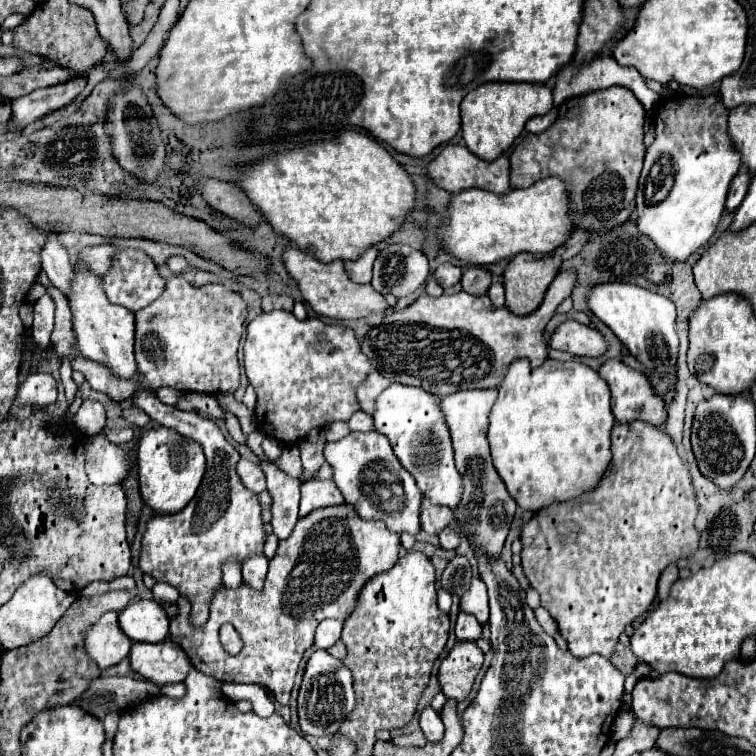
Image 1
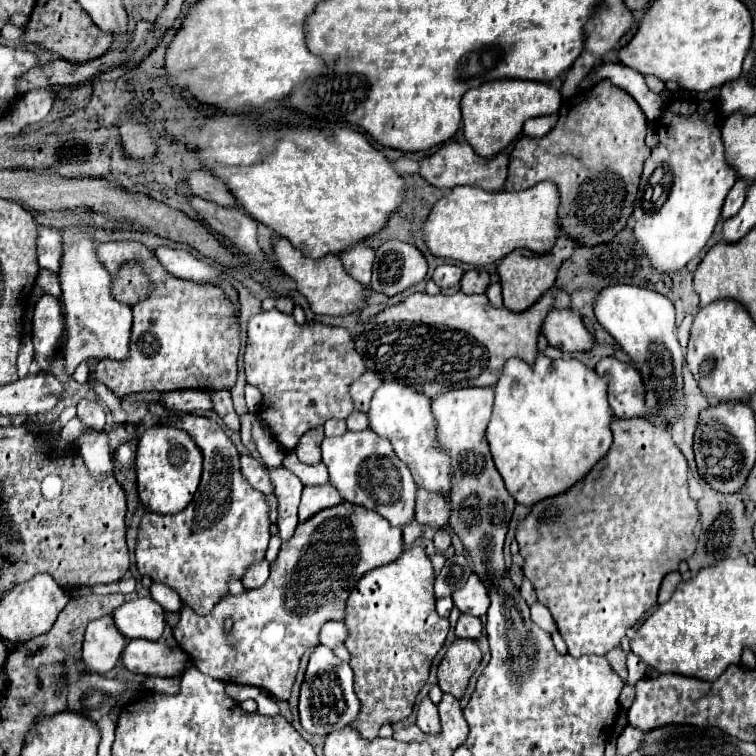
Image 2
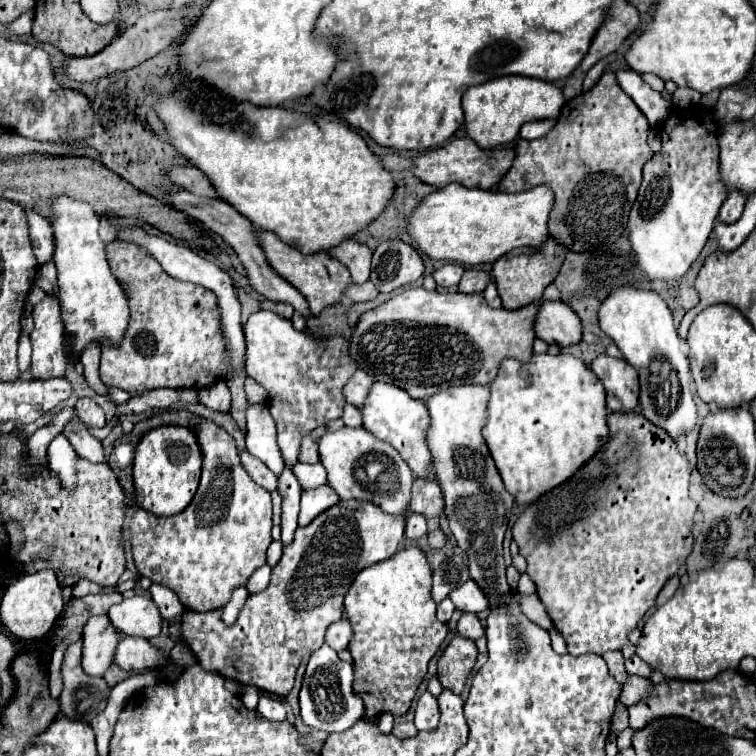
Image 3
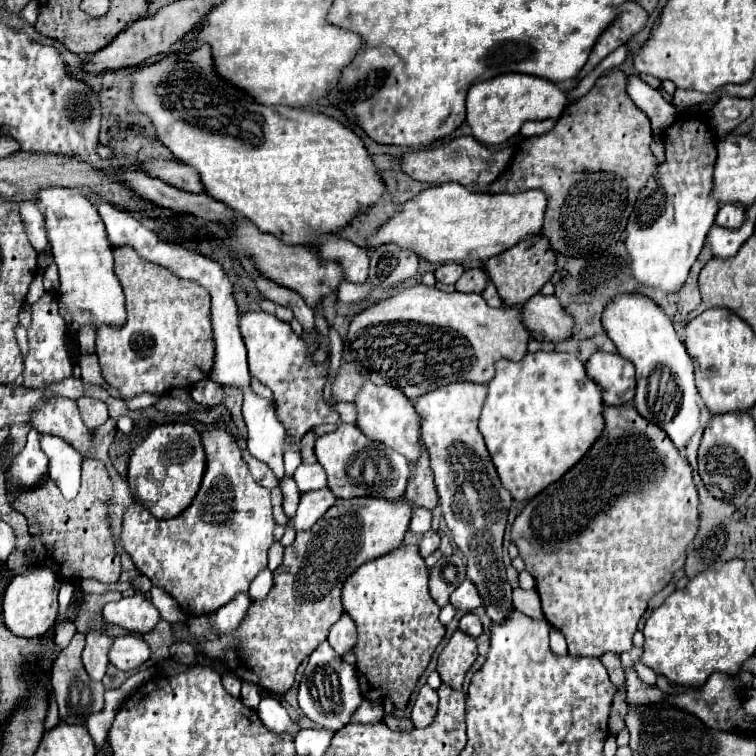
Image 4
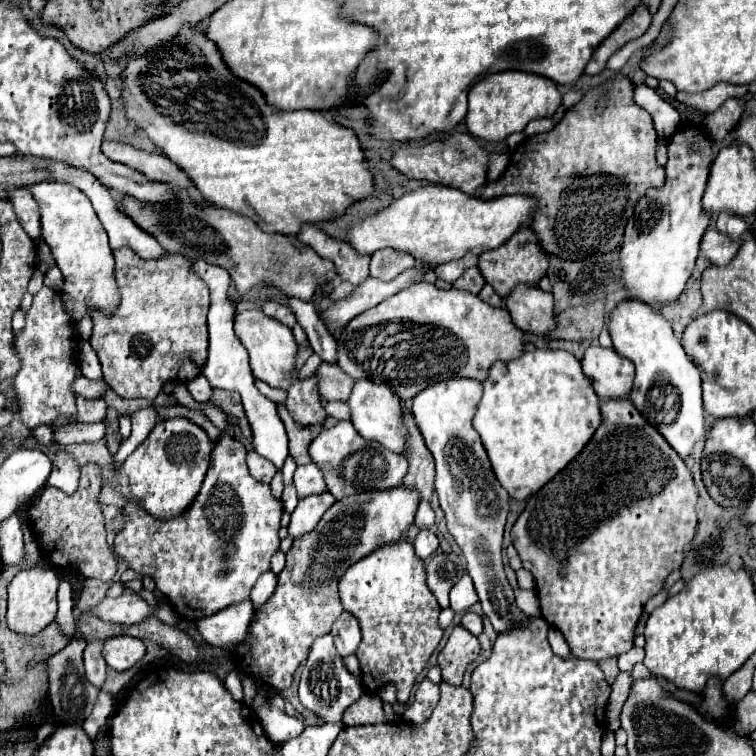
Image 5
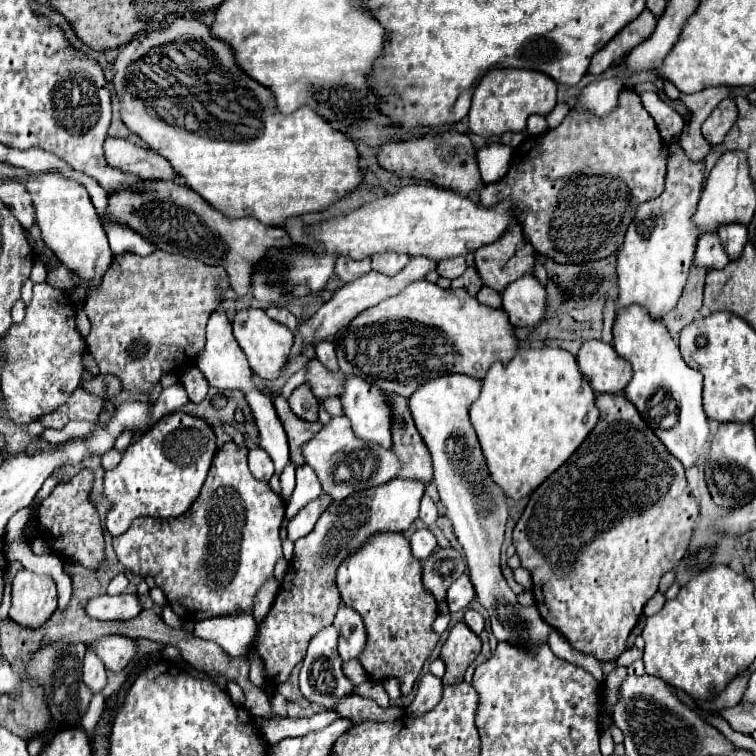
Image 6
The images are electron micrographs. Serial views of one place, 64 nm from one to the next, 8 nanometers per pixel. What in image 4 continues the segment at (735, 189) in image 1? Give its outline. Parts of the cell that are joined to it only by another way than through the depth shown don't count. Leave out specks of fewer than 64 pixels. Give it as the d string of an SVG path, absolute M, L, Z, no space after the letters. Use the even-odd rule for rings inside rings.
M724 206L718 210L716 216L716 224L722 228L730 228L730 230L738 230L744 224L744 212L740 212L740 208L732 208L732 206Z

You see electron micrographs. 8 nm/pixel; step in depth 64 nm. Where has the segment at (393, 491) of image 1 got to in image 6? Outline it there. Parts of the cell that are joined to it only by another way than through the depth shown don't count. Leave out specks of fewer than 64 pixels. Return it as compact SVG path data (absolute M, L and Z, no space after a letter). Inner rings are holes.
M334 416L328 424L324 424L308 444L302 444L302 456L308 466L318 474L322 484L322 492L332 496L332 500L344 500L356 490L380 486L398 476L400 462L392 450L380 448L378 444L368 444L356 438L350 430L346 416Z

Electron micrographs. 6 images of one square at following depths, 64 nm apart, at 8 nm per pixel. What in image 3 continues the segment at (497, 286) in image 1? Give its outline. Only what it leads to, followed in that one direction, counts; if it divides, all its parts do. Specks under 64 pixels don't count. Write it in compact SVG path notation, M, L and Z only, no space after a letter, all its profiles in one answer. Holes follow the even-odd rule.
M490 282L490 284L486 286L484 298L486 298L488 306L492 306L492 308L500 308L500 306L502 306L502 300L500 300L500 296L498 296L498 292L496 292L496 284L494 284L494 282Z

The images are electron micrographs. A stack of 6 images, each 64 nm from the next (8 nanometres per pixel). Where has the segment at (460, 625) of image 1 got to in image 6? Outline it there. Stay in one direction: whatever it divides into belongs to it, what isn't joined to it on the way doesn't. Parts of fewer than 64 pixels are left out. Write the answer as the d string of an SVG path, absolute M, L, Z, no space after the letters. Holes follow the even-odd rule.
M466 610L464 622L470 626L470 630L472 630L474 634L480 634L480 632L484 630L484 618L482 618L482 614L476 612L476 610Z

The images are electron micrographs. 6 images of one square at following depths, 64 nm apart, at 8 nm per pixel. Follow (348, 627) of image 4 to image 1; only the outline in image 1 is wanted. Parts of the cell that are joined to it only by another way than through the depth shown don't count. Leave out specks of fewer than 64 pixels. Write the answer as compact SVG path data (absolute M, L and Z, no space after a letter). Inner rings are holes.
M322 620L316 628L316 648L330 648L342 636L342 622L340 620Z

